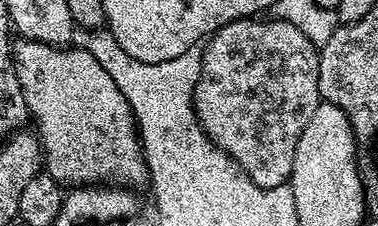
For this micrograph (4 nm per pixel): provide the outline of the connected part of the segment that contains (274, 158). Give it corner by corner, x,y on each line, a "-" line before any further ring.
265,18
236,20
227,26
223,26
218,32
213,33
209,37
201,54
201,77
195,86
193,108
197,111
199,122
203,126
206,134
209,135
210,140
218,144
240,166
241,170
246,172
251,178
251,182
255,182
255,186
259,186
260,188
274,188
280,184
289,183
291,166
295,162
295,146
299,146
299,134
303,134
303,126
307,126
311,114
315,114
315,110
323,102
321,91
319,90
319,58
321,54
318,45
313,43
310,33
306,29
304,32
301,29
304,27
300,23
291,20
282,20
280,18
274,18
274,20
261,19

